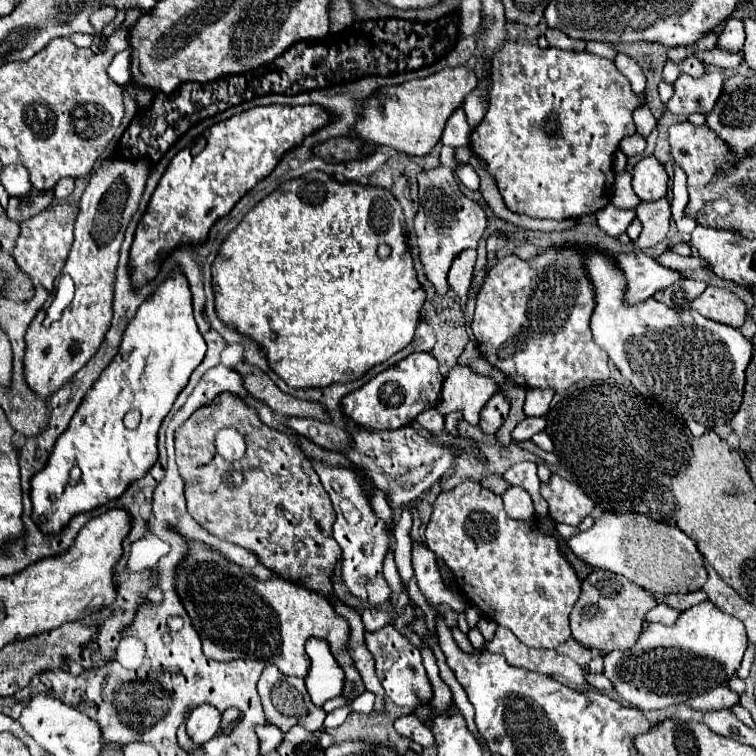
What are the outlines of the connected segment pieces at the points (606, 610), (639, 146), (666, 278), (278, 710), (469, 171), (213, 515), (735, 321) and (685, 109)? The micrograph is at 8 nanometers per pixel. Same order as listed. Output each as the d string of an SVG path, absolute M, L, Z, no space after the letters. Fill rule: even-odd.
M594 569L582 581L582 593L570 613L572 637L584 647L594 647L602 653L608 653L612 649L630 649L642 631L646 613L656 605L656 599L648 591L628 581L624 575Z
M634 133L630 137L624 137L620 143L620 151L626 157L640 157L646 149L646 137L642 137L640 133Z
M592 245L592 249L606 253L606 257L612 259L616 263L616 267L624 273L624 277L626 277L624 303L626 305L636 305L638 301L646 301L656 291L666 289L668 285L684 279L680 273L662 267L656 259L652 259L650 255L646 255L640 249L630 251L630 253L614 253L614 251L596 247L596 245Z
M266 665L266 669L260 675L260 681L258 681L258 695L260 695L262 705L264 705L266 721L270 725L276 725L280 731L288 733L288 729L294 727L294 725L302 725L308 731L322 729L322 723L324 723L326 713L310 701L310 695L306 691L304 679L288 677L284 673L280 673L276 669L276 665Z
M462 165L462 167L456 171L456 175L458 175L458 179L462 181L464 187L468 187L468 189L472 189L472 191L478 191L480 179L478 179L476 171L474 171L470 165Z
M220 395L208 409L194 413L176 431L176 463L186 481L188 511L204 529L224 541L250 549L274 573L336 601L336 609L352 625L352 657L356 657L356 669L364 677L366 691L376 695L376 711L384 713L384 689L376 677L374 657L364 641L366 629L360 613L342 605L332 595L330 577L334 563L340 559L340 547L332 537L336 515L304 451L288 435L266 427L256 411L234 395ZM224 427L234 427L246 439L246 457L242 461L228 463L218 455L214 437ZM232 471L244 473L246 481L240 487L230 485Z
M706 287L706 291L692 301L692 309L700 315L724 323L742 327L746 319L746 305L732 291L720 287Z
M714 69L698 79L690 75L680 75L674 81L674 95L666 103L668 111L676 115L690 115L694 111L708 115L708 109L712 109L716 97L720 97L724 77L726 75L722 69Z

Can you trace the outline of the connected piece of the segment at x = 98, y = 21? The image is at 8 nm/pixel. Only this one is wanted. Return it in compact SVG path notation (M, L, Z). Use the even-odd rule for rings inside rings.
M100 7L98 11L94 11L94 13L90 15L90 23L92 23L92 27L96 29L96 33L100 33L102 27L108 25L112 17L114 17L114 9L104 9L104 7Z

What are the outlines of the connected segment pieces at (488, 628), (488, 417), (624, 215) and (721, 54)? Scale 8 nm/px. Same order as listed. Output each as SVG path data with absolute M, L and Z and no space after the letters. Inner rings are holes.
M482 617L477 623L477 628L482 632L482 635L487 642L493 639L497 626L498 625L495 621L490 621L489 619Z
M496 391L492 395L492 399L486 403L486 407L482 409L480 415L480 429L486 435L492 435L498 431L498 427L504 423L504 419L508 417L510 411L510 401L506 399L506 395L502 391Z
M608 205L608 207L604 207L602 211L596 213L600 229L604 229L608 235L614 235L614 237L620 235L622 231L626 231L626 227L632 223L634 217L636 217L634 211L618 209L614 205Z
M710 49L710 51L696 51L696 57L708 65L715 65L722 69L737 68L744 58L744 53L726 53L720 49Z

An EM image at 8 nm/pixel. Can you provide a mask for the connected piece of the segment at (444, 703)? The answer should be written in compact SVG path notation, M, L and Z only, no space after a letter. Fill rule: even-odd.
M422 645L420 651L422 651L424 667L426 667L427 676L433 688L434 697L430 701L434 709L433 715L438 715L449 707L452 702L452 692L440 677L439 669L436 667L436 659L434 659L430 647Z

